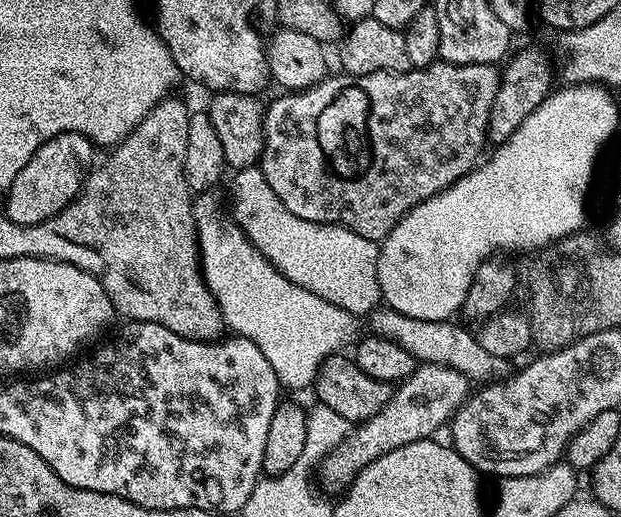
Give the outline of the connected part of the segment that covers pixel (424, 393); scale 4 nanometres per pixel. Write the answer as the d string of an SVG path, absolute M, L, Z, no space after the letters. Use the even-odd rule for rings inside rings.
M420 363L408 379L393 390L390 401L374 417L359 424L333 449L318 466L318 479L323 490L343 492L366 465L378 461L386 453L419 439L431 439L440 426L447 424L470 394L470 380L458 369L437 363Z

